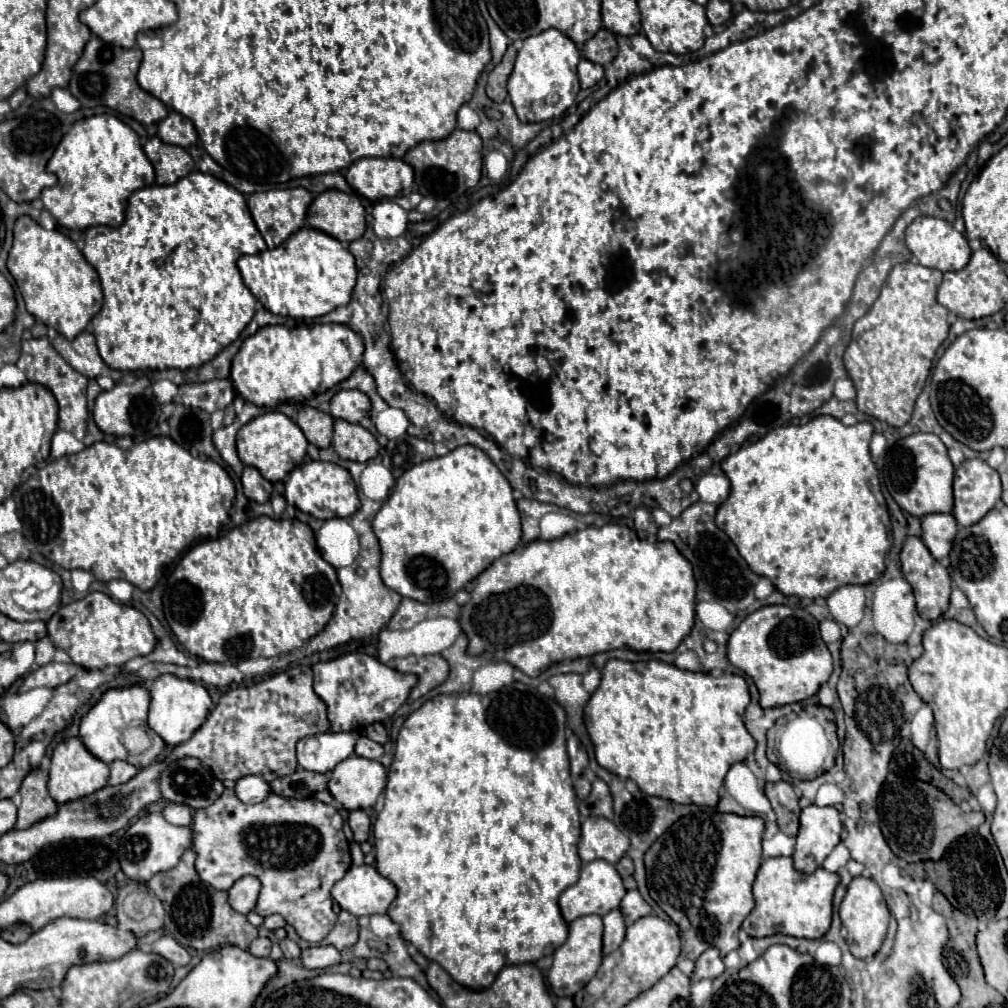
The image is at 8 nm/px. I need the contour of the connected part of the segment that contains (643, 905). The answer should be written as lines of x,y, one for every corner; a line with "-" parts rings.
628,891
620,903
620,911
624,913
626,925
632,925
634,921
638,921
640,917
646,917
652,913
652,907
642,899
642,895
638,891

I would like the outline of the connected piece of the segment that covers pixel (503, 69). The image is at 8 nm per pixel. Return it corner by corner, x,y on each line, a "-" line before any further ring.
510,45
508,51
506,51
506,55
502,57
502,61
490,71
488,85
486,85
486,93
488,93
488,97
494,103
502,103
506,99
506,95
508,95
506,83
508,83
508,77
512,73
514,61
516,61
516,49

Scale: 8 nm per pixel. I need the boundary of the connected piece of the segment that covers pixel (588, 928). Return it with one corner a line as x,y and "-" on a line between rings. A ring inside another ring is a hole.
584,915
570,923
570,935
564,945
560,945
554,953
554,963
548,973
548,981
556,997
574,997
592,975
598,971
602,963
602,917
600,915

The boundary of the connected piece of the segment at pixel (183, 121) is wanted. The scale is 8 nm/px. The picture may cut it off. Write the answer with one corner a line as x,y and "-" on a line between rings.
170,111
168,117
160,121
158,137
164,139
164,143
172,143
178,147
190,147
198,139
192,121
176,111

